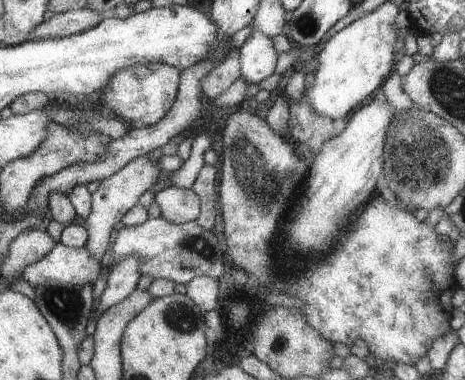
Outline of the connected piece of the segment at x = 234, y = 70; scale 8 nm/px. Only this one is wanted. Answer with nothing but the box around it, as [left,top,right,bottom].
[199,49,241,97]

